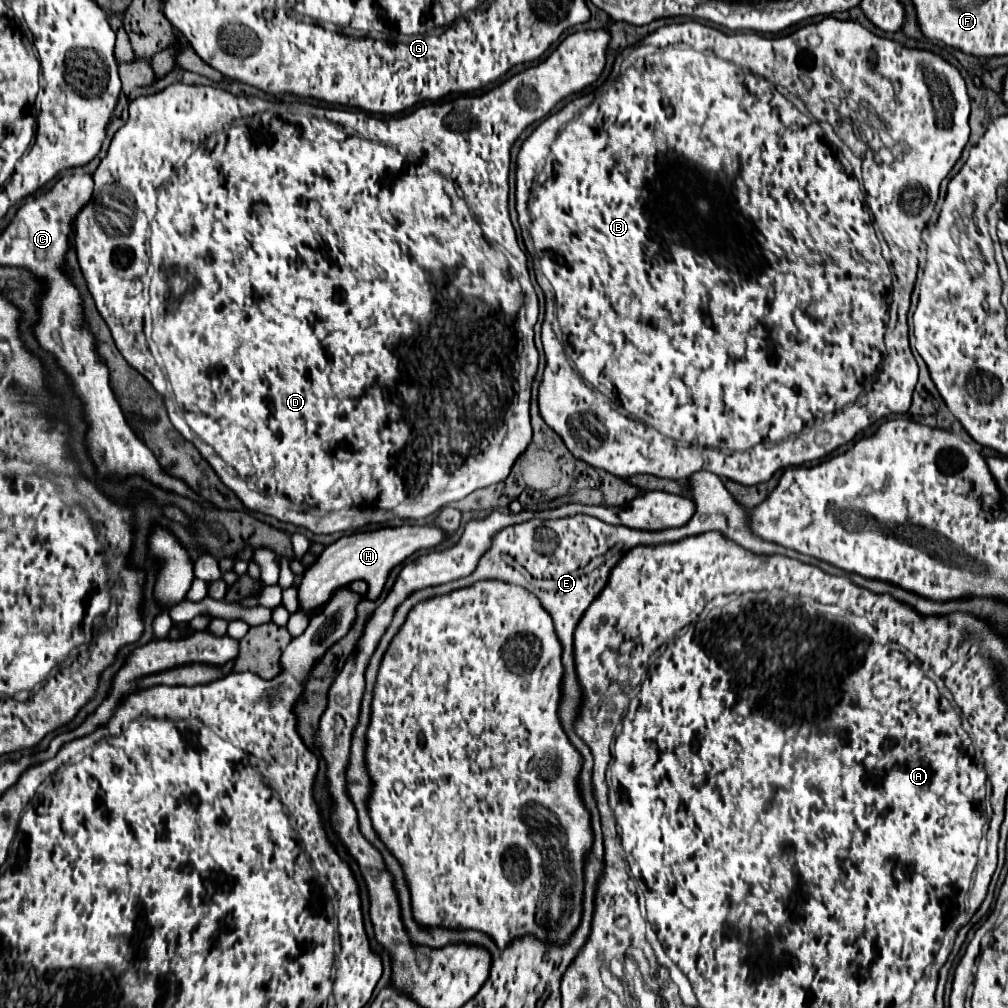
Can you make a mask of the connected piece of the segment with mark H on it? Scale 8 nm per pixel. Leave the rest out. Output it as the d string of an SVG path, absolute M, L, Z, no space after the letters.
M400 526L400 528L380 528L374 532L362 532L352 536L342 536L334 544L326 546L318 560L304 572L302 584L298 588L300 610L312 612L330 600L330 594L354 580L364 580L368 584L368 598L376 600L384 588L384 582L394 566L404 562L416 550L438 546L446 534L436 526Z

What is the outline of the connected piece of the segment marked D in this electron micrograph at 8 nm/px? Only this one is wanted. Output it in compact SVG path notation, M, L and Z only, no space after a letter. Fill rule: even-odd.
M606 30L568 34L544 62L514 74L484 94L458 96L442 104L423 104L412 114L392 118L378 118L360 109L336 106L320 108L302 102L278 104L256 96L234 96L226 90L202 84L172 84L162 92L130 102L128 122L114 134L106 158L94 172L94 196L76 218L74 248L78 264L120 354L162 394L174 428L198 448L220 480L250 510L308 528L314 534L334 534L392 518L426 518L478 488L502 482L510 474L512 464L532 440L530 386L539 363L533 330L538 320L538 297L530 280L526 254L516 242L508 214L510 148L534 120L542 120L560 100L580 92L602 74L606 46ZM118 190L128 192L126 196L134 200L134 218L120 218L112 224L112 218L106 216L106 220L100 222L98 212L106 208L100 208L96 194L116 196ZM152 214L154 222L150 228ZM246 404L248 444L244 442ZM226 438L232 438L232 444L226 444Z

